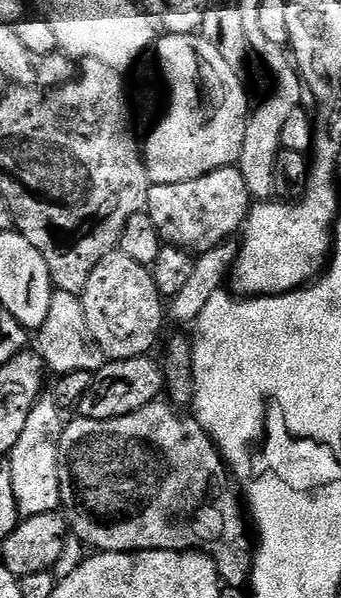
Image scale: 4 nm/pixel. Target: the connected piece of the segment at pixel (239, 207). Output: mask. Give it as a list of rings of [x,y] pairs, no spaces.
[[[232,165],[184,184],[151,185],[145,213],[152,216],[152,224],[156,224],[156,232],[160,232],[163,243],[179,246],[181,250],[199,256],[233,239],[241,231],[251,205],[244,176],[237,165]]]

